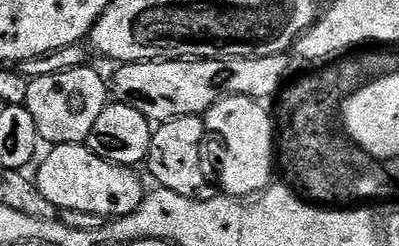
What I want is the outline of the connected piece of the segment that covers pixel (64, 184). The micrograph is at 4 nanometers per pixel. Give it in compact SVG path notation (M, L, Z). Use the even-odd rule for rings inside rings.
M87 143L82 144L58 144L47 149L49 152L45 154L39 161L40 169L34 172L34 179L38 190L42 190L42 194L46 194L46 202L50 202L56 209L65 208L66 210L82 210L84 214L94 214L105 218L115 218L125 216L134 210L138 210L138 206L142 203L146 195L146 187L135 176L131 167L123 164L115 164L106 158L102 158L98 154L94 154L88 148Z

